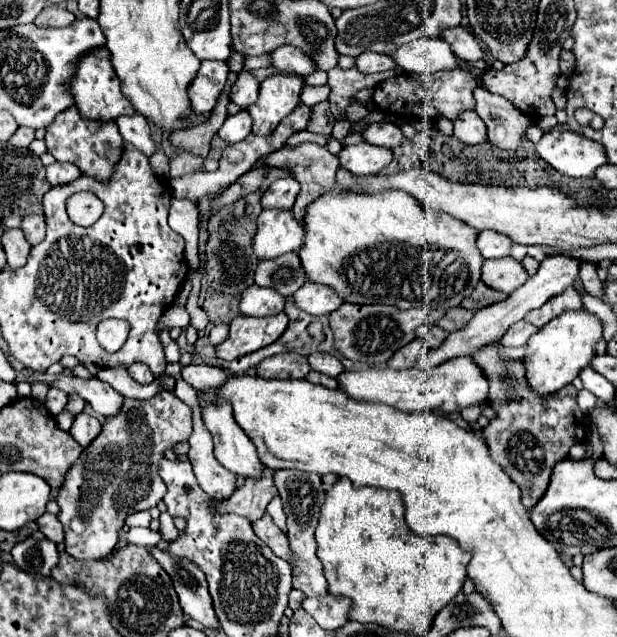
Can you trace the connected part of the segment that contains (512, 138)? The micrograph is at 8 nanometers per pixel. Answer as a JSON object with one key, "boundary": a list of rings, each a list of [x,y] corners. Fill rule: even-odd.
{"boundary":[[[482,86],[474,90],[474,100],[476,114],[488,128],[488,140],[504,152],[516,152],[522,146],[522,136],[532,126],[532,118],[504,96],[496,96]]]}

